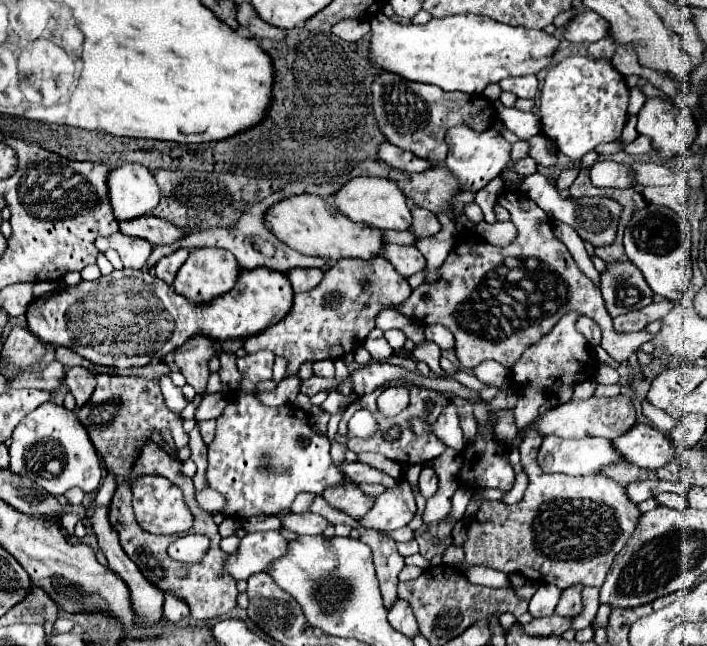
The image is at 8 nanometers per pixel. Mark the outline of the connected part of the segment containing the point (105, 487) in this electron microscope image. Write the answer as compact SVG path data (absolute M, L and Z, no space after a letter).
M108 471L106 477L104 477L104 481L102 481L102 485L100 485L100 489L98 489L98 493L96 493L94 505L100 505L100 507L106 505L108 507L114 491L116 491L116 477L114 477L114 473Z

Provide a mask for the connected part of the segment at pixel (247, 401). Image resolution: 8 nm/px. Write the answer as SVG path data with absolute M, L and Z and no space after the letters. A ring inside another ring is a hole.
M268 350L238 359L238 367L254 365L254 369L250 367L250 371L240 371L244 377L240 391L230 397L224 413L216 419L216 437L208 445L206 483L208 483L208 487L222 493L222 497L226 499L226 507L222 509L222 515L226 515L226 517L246 519L246 517L262 515L262 513L276 515L278 511L288 509L298 493L322 495L326 487L334 487L344 481L344 475L336 469L336 465L330 459L330 441L314 433L314 429L308 423L308 415L302 409L298 409L298 407L266 407L256 399L254 385L258 383L258 379L261 382L272 378L274 359L275 355ZM264 455L268 455L268 459L274 467L272 471L262 471L258 467L258 463L264 459Z

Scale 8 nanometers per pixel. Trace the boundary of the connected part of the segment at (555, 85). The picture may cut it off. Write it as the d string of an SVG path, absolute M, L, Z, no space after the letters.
M568 57L562 63L548 69L542 93L540 93L540 125L542 135L552 139L556 149L580 161L588 151L600 143L616 141L628 119L630 91L624 77L604 59L592 57Z

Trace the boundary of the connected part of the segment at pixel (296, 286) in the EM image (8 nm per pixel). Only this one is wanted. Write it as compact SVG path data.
M292 269L292 271L288 271L288 279L296 293L314 289L322 281L322 275L324 275L322 269Z

